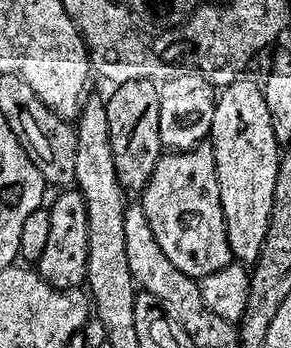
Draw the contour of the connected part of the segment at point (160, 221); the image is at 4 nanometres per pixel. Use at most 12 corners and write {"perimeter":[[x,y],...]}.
{"perimeter":[[215,152],[160,155],[141,203],[177,270],[232,263]]}

